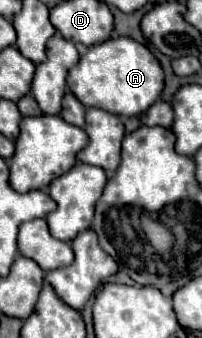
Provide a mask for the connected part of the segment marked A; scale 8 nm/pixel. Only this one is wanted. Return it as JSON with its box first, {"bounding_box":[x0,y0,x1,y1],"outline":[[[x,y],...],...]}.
{"bounding_box":[68,37,164,117],"outline":[[[130,37],[108,39],[92,45],[68,73],[68,89],[84,107],[98,107],[124,117],[146,113],[148,107],[160,97],[162,87],[164,73],[158,59]]]}

